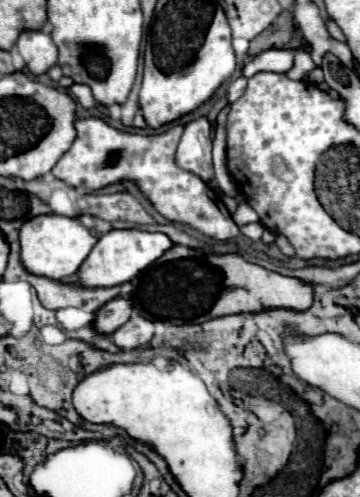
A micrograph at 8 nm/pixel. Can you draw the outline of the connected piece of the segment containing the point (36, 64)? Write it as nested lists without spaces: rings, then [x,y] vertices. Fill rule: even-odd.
[[[22,31],[16,41],[16,47],[26,61],[26,67],[34,75],[46,73],[58,57],[58,49],[52,37],[44,31]]]

